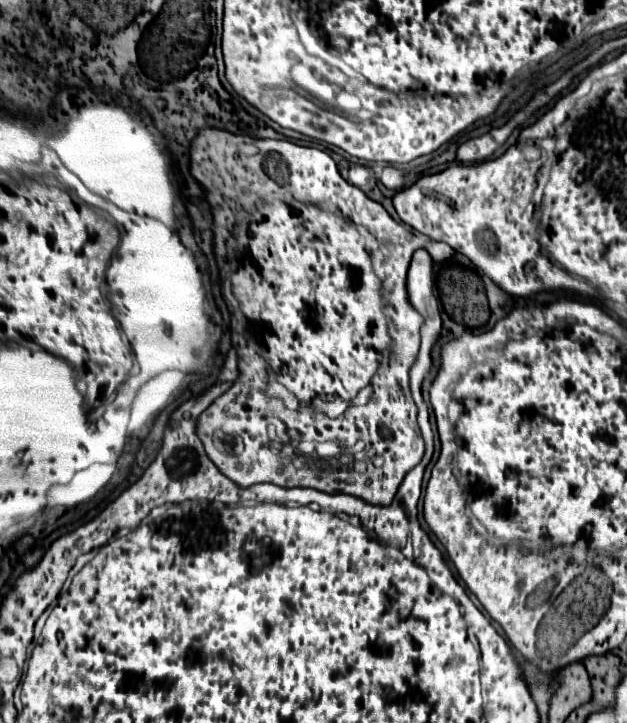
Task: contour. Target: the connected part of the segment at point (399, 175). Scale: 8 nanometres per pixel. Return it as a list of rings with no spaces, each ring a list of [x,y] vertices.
[[[384,167],[382,175],[380,175],[380,181],[382,181],[388,189],[398,191],[398,189],[402,189],[404,173],[402,173],[402,171],[398,171],[398,169],[394,169],[394,167]]]

